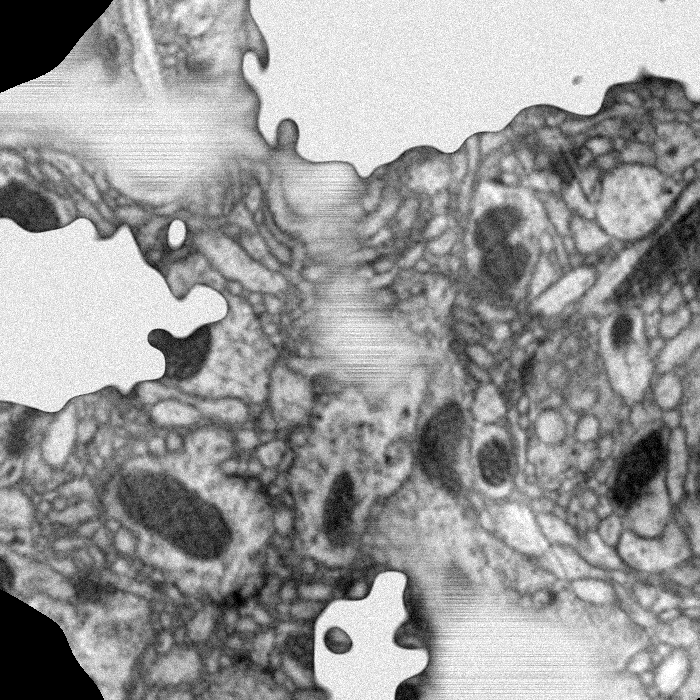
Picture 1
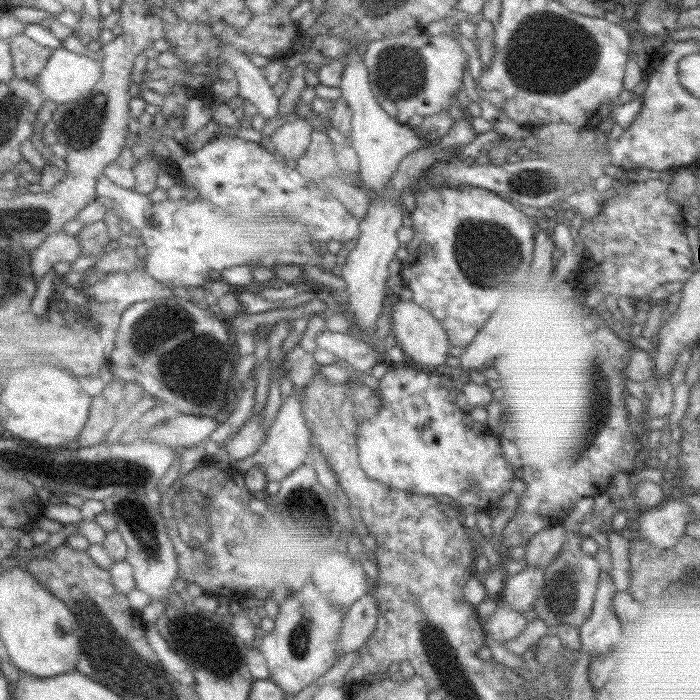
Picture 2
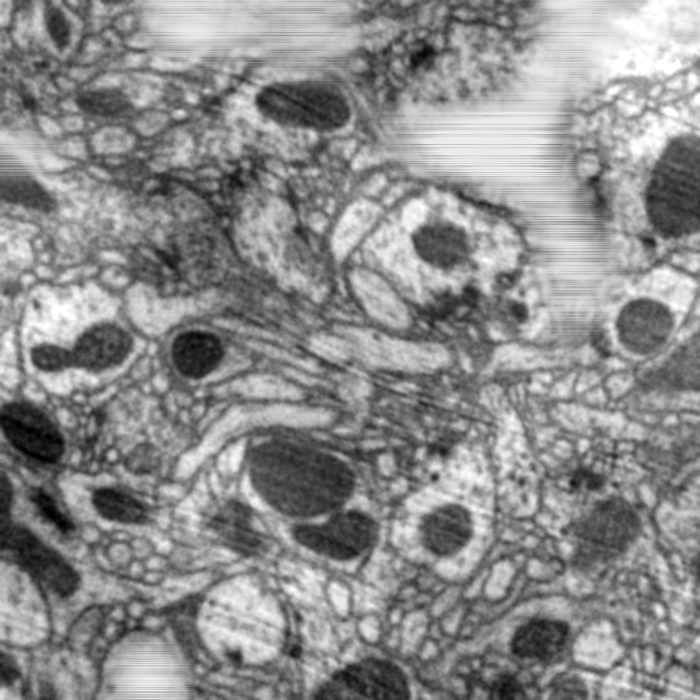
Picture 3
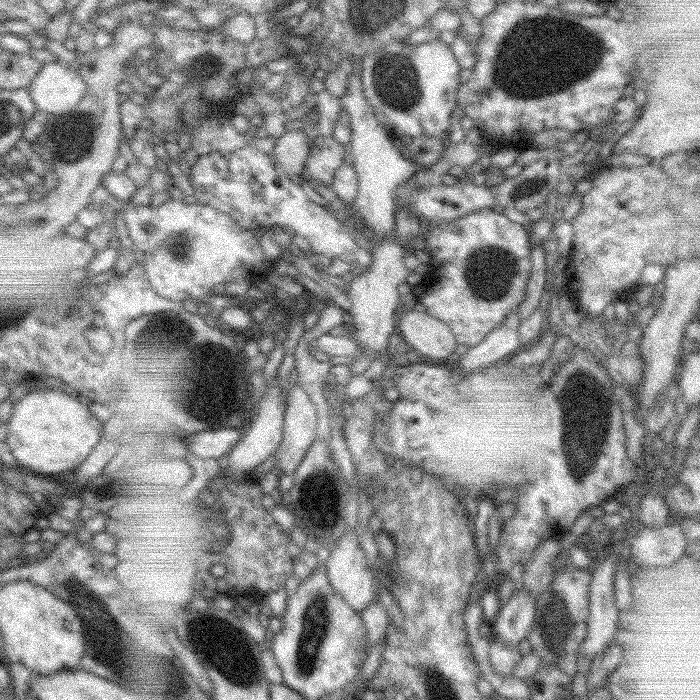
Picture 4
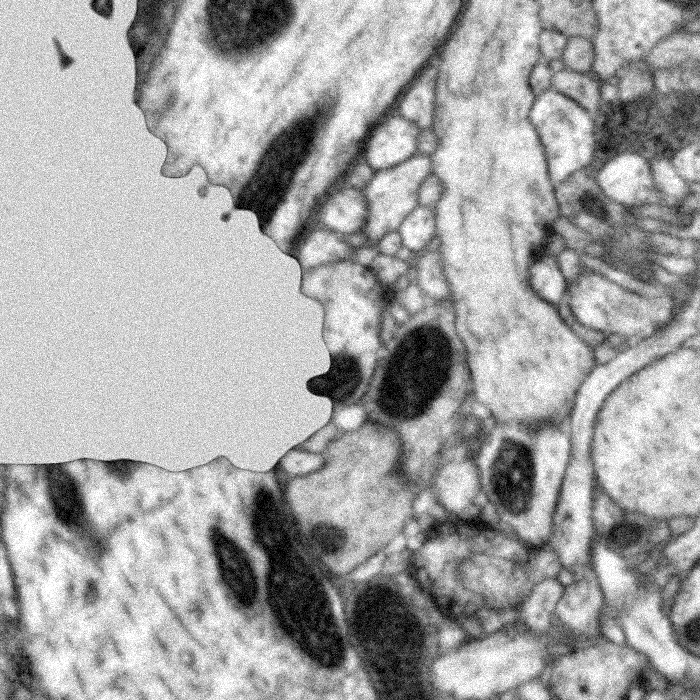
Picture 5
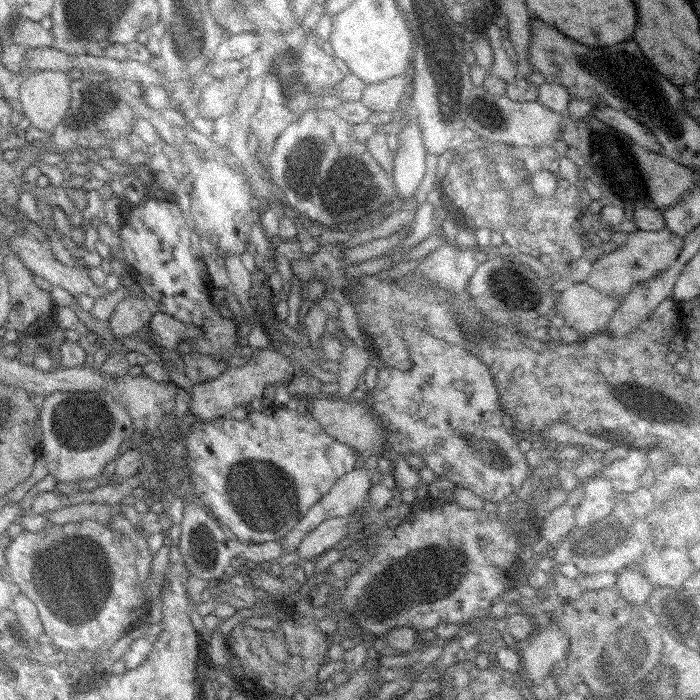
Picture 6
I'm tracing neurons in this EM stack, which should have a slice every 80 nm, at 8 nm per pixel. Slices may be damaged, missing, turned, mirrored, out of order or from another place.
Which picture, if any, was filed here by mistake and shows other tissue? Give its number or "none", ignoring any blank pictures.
5

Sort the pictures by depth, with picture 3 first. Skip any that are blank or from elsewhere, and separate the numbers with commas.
3, 4, 2, 6, 1

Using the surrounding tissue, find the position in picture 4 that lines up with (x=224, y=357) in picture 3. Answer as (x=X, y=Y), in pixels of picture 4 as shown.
(x=324, y=457)

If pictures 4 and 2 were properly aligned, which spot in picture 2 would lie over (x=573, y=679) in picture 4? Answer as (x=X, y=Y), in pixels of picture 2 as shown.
(x=580, y=663)

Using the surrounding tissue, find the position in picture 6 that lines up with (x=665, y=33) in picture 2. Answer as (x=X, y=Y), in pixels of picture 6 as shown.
(x=67, y=697)

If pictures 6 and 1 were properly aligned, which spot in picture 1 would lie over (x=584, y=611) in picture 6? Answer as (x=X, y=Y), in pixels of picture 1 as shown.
(x=246, y=686)

